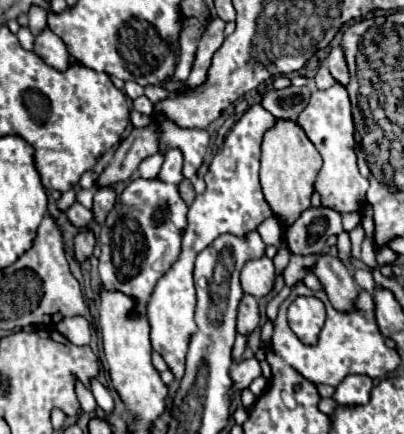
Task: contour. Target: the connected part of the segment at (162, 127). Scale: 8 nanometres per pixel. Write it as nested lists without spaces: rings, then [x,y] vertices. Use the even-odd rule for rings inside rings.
[[[131,110],[131,122],[135,128],[147,128],[157,126],[159,132],[159,152],[165,154],[171,148],[177,148],[183,152],[183,176],[191,178],[199,166],[203,164],[203,156],[209,146],[209,134],[207,130],[197,128],[179,128],[173,120],[155,114],[155,118],[149,114],[141,114]]]

